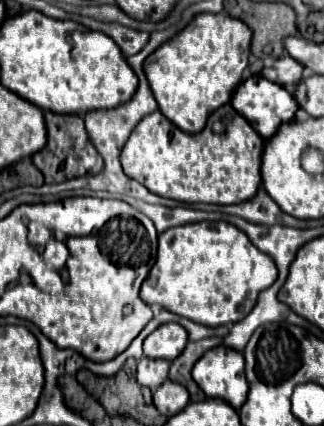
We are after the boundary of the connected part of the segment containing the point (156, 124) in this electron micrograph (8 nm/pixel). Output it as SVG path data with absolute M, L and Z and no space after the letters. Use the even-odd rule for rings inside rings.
M230 105L216 111L216 117L226 125L224 133L214 133L208 123L200 133L184 133L170 123L160 111L146 115L130 135L122 149L120 161L128 177L136 179L152 193L182 203L214 203L236 205L254 199L262 185L260 165L264 139L234 113ZM232 113L232 119L228 119Z

